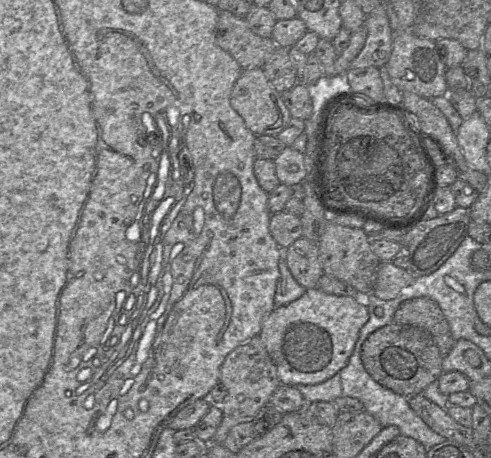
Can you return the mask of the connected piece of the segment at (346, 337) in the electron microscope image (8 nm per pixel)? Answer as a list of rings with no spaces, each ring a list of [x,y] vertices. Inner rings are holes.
[[[316,287],[307,289],[300,298],[285,306],[275,307],[263,322],[258,336],[276,367],[277,377],[282,385],[314,385],[328,380],[346,366],[360,329],[368,318],[369,311],[364,297],[337,296]]]

